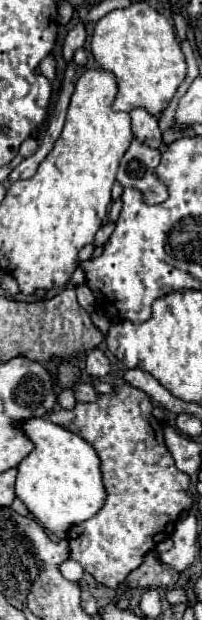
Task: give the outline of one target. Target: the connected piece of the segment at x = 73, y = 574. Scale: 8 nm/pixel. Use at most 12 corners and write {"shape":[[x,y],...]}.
{"shape":[[72,559],[60,565],[67,580],[81,581],[82,567]]}

